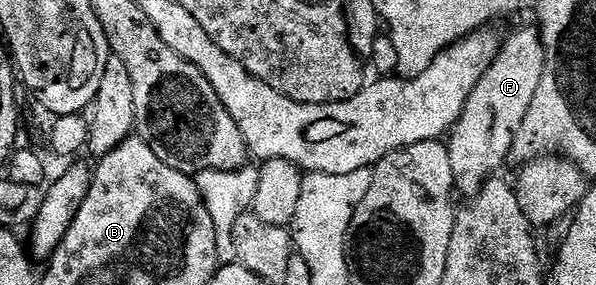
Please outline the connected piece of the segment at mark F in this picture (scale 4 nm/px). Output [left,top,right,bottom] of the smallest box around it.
[447,29,545,196]

